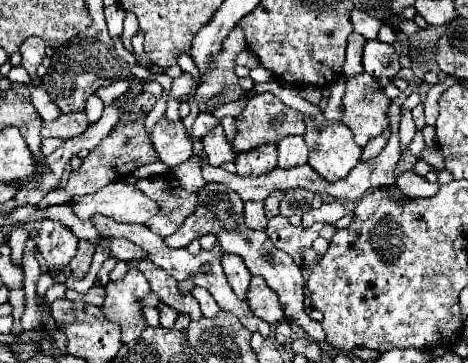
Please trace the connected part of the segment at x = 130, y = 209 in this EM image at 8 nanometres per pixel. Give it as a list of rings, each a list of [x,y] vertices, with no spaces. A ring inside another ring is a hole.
[[[113,181],[99,193],[77,197],[73,207],[75,215],[83,221],[99,213],[127,225],[145,225],[159,209],[161,207],[157,207],[153,199],[137,191],[137,187],[127,181]]]

